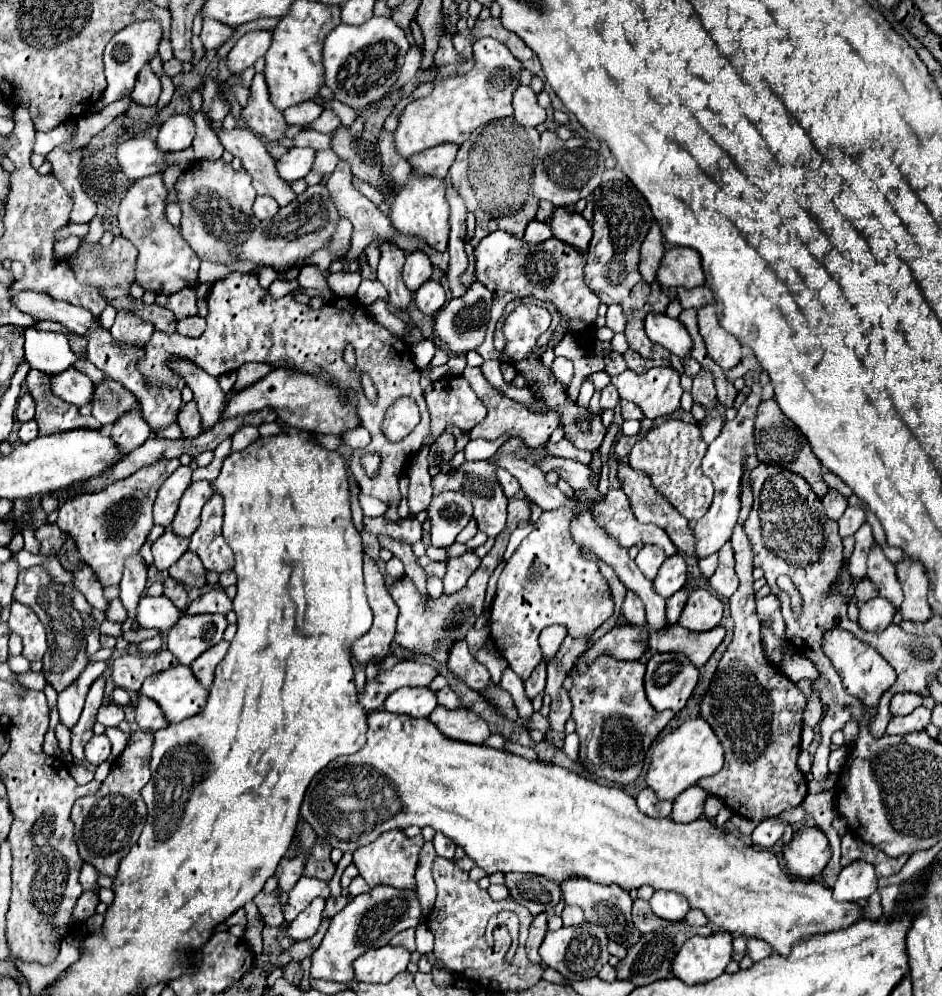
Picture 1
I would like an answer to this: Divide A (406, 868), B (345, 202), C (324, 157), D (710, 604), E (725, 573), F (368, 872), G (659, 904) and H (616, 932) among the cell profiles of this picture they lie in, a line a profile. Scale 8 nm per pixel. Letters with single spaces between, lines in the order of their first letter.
A F
B
C
D
E
G
H

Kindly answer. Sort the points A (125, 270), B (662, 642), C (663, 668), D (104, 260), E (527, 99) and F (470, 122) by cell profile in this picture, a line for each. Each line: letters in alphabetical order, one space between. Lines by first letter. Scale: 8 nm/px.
A D
B
C
E
F

